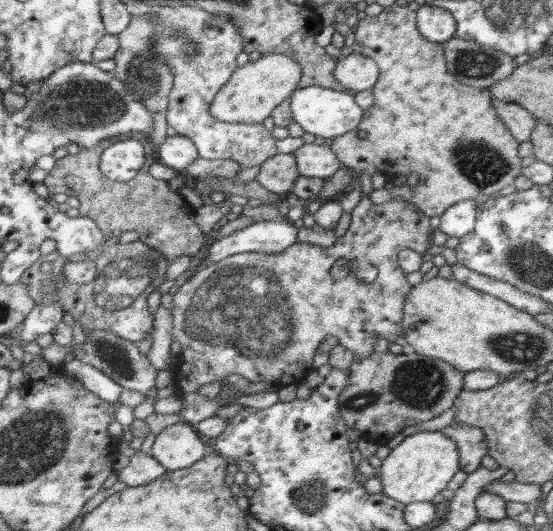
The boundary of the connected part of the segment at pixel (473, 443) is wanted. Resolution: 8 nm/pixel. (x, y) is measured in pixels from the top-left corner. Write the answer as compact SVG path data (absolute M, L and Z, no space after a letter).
M452 422L441 432L456 445L460 461L459 471L469 475L482 466L481 457L489 455L488 438L483 429L467 423Z

